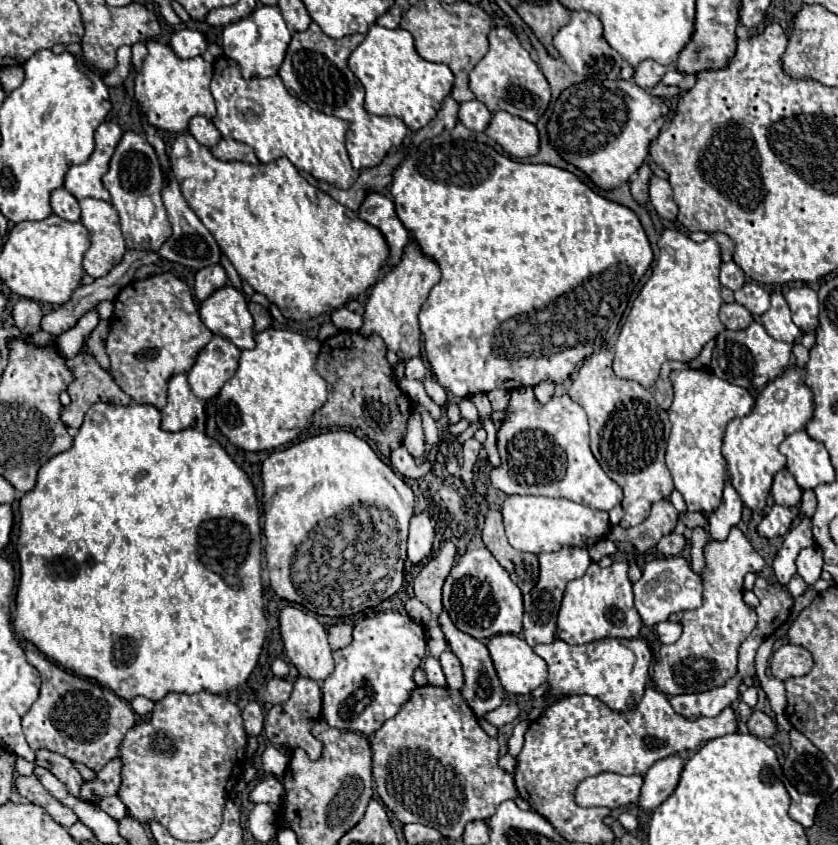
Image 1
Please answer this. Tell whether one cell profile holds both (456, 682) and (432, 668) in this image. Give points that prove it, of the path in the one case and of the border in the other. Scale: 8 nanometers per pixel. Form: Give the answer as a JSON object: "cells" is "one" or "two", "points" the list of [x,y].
{"cells":"two","points":[[439,659],[446,678],[446,687]]}

